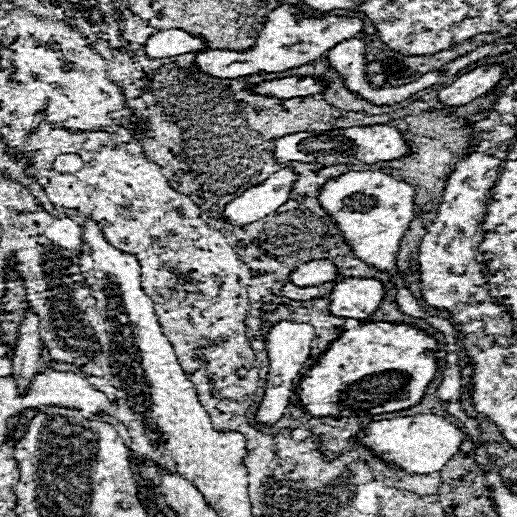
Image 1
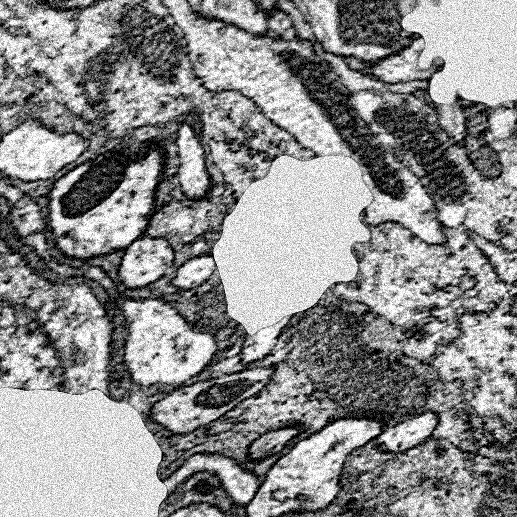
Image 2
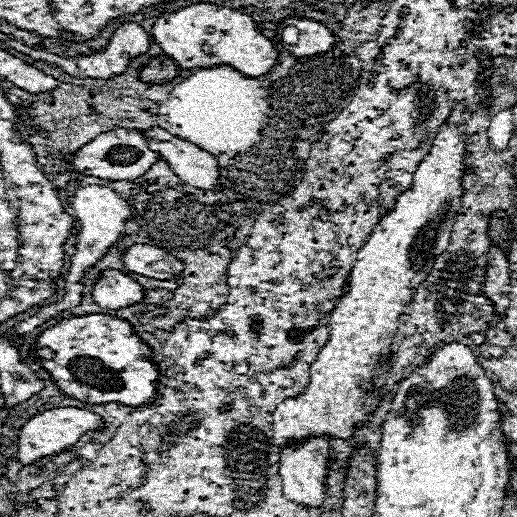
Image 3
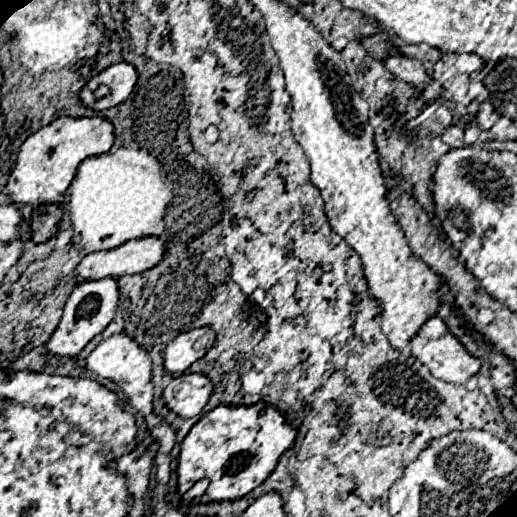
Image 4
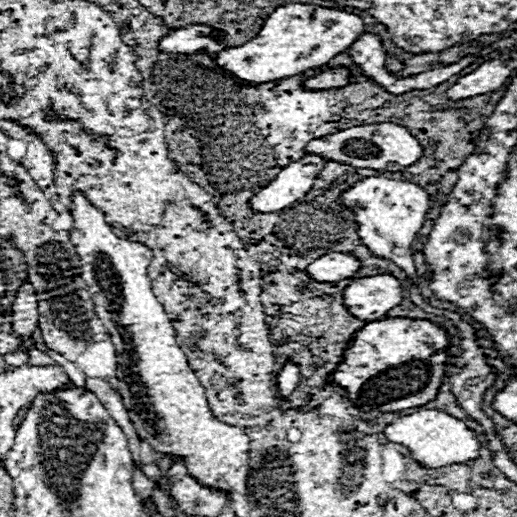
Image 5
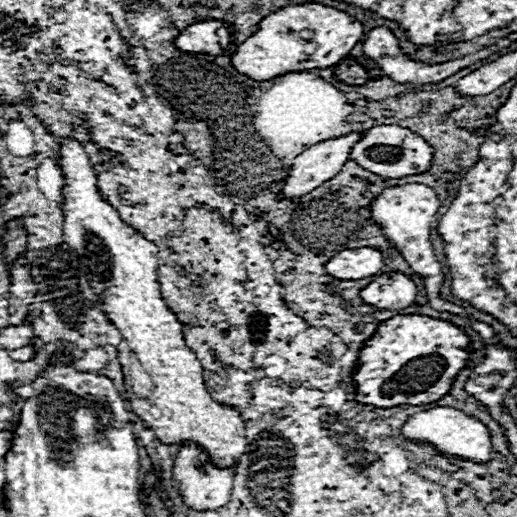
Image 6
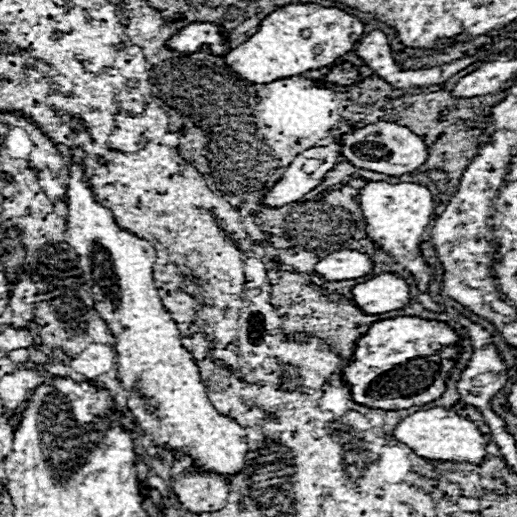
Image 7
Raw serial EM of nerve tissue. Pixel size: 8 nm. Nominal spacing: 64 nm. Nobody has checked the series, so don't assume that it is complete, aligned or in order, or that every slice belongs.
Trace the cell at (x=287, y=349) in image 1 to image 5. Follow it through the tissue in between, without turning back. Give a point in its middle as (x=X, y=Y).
(x=289, y=376)

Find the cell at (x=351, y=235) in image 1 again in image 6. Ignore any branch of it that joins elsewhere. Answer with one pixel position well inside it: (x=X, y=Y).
(x=406, y=213)

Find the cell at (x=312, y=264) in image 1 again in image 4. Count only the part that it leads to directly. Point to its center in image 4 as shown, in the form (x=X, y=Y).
(x=181, y=353)

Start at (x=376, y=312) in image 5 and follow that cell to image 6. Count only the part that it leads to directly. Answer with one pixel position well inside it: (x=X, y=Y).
(x=394, y=291)

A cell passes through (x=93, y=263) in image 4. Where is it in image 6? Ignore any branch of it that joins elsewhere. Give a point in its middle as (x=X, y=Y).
(x=321, y=163)

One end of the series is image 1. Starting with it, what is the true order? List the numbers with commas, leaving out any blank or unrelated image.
1, 2, 5, 7, 6, 3, 4

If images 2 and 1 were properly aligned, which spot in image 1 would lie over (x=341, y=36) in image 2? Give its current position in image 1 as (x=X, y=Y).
(x=100, y=435)

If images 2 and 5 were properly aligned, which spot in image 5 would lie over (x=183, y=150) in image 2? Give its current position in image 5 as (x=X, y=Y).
(x=289, y=387)

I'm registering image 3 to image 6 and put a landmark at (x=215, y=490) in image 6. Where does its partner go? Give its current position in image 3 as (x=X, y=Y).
(x=301, y=490)

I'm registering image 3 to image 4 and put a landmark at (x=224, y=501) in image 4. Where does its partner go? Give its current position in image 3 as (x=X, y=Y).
(x=47, y=384)

